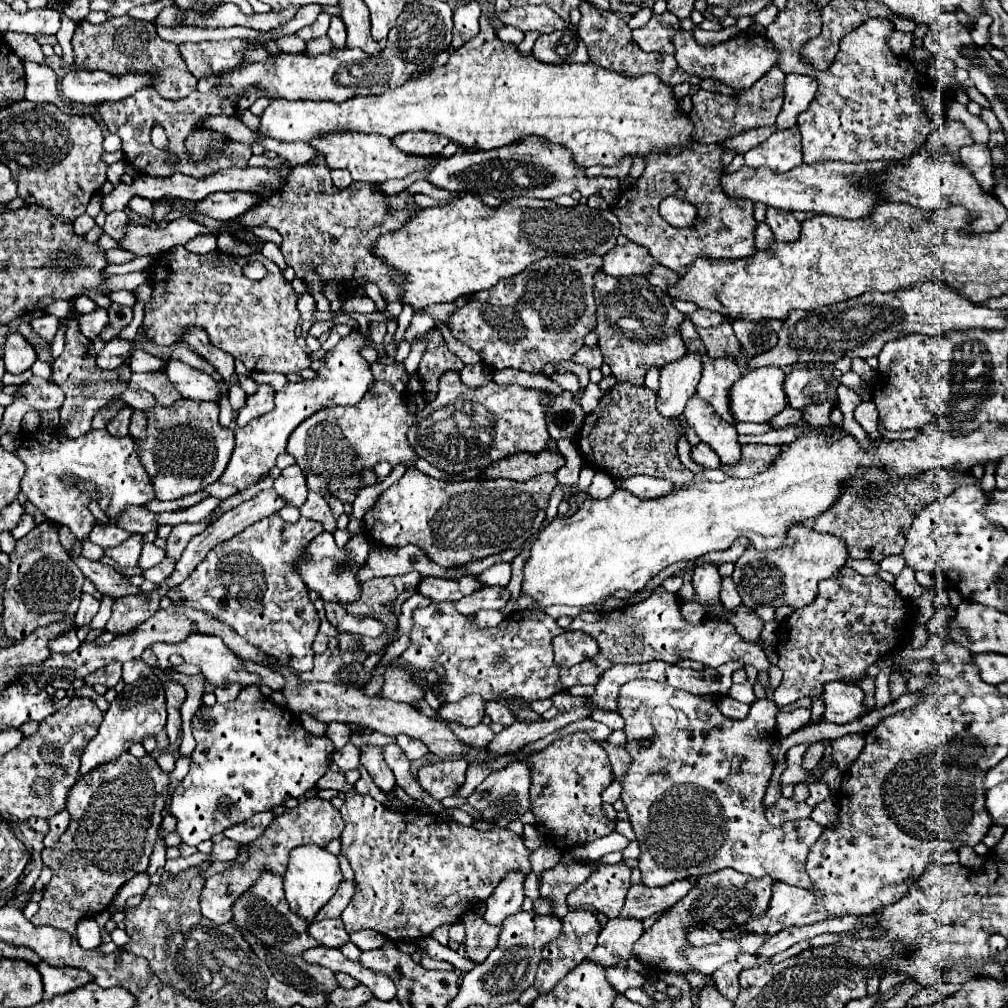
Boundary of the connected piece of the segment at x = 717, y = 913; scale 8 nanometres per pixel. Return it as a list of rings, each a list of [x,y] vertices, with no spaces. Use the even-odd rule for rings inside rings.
[[[732,868],[700,876],[696,880],[696,886],[692,886],[692,890],[680,902],[676,902],[676,906],[666,910],[650,930],[644,930],[644,934],[634,944],[634,958],[656,972],[688,972],[688,962],[684,962],[684,950],[688,948],[684,930],[688,930],[688,926],[712,926],[720,930],[746,926],[748,918],[756,918],[768,910],[772,884],[772,878],[750,878]]]

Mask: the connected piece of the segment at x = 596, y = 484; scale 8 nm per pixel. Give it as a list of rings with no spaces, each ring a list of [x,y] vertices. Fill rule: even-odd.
[[[597,471],[589,486],[589,494],[594,499],[606,499],[616,490],[610,476]]]

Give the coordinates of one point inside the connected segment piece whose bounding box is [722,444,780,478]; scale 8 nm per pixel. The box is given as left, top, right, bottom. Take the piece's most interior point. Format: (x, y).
(756, 458)

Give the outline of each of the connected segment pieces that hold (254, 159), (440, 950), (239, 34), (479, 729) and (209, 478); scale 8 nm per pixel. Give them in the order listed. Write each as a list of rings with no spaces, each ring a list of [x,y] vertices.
[[[252,155],[249,159],[248,166],[250,167],[266,167],[266,168],[275,168],[287,162],[282,157],[278,156],[275,159],[270,159],[265,155]]]
[[[430,936],[416,940],[416,944],[421,951],[427,953],[430,957],[448,961],[456,969],[465,970],[468,972],[475,966],[472,961],[461,957],[456,951],[453,951],[446,946],[442,946],[438,941]]]
[[[156,26],[158,36],[164,40],[176,42],[176,44],[186,44],[186,42],[202,42],[202,40],[230,40],[230,38],[244,38],[252,40],[258,38],[262,40],[266,32],[258,32],[252,28],[236,26],[236,28],[194,28],[194,26],[176,26],[176,28],[166,28],[166,26]]]
[[[446,722],[446,726],[456,734],[456,738],[460,738],[460,742],[464,742],[466,746],[486,746],[492,738],[494,738],[494,732],[486,726],[486,724],[480,724],[480,726],[452,726],[450,722]]]
[[[180,400],[172,406],[156,404],[152,410],[146,412],[148,436],[146,436],[146,440],[136,440],[136,446],[138,446],[138,456],[140,456],[146,472],[152,478],[158,500],[174,500],[174,498],[180,498],[186,494],[194,494],[198,490],[204,490],[208,484],[212,484],[220,478],[220,474],[224,472],[224,468],[230,460],[230,454],[234,450],[234,430],[224,428],[218,422],[218,414],[220,414],[220,406],[216,402],[196,402],[196,400]]]

